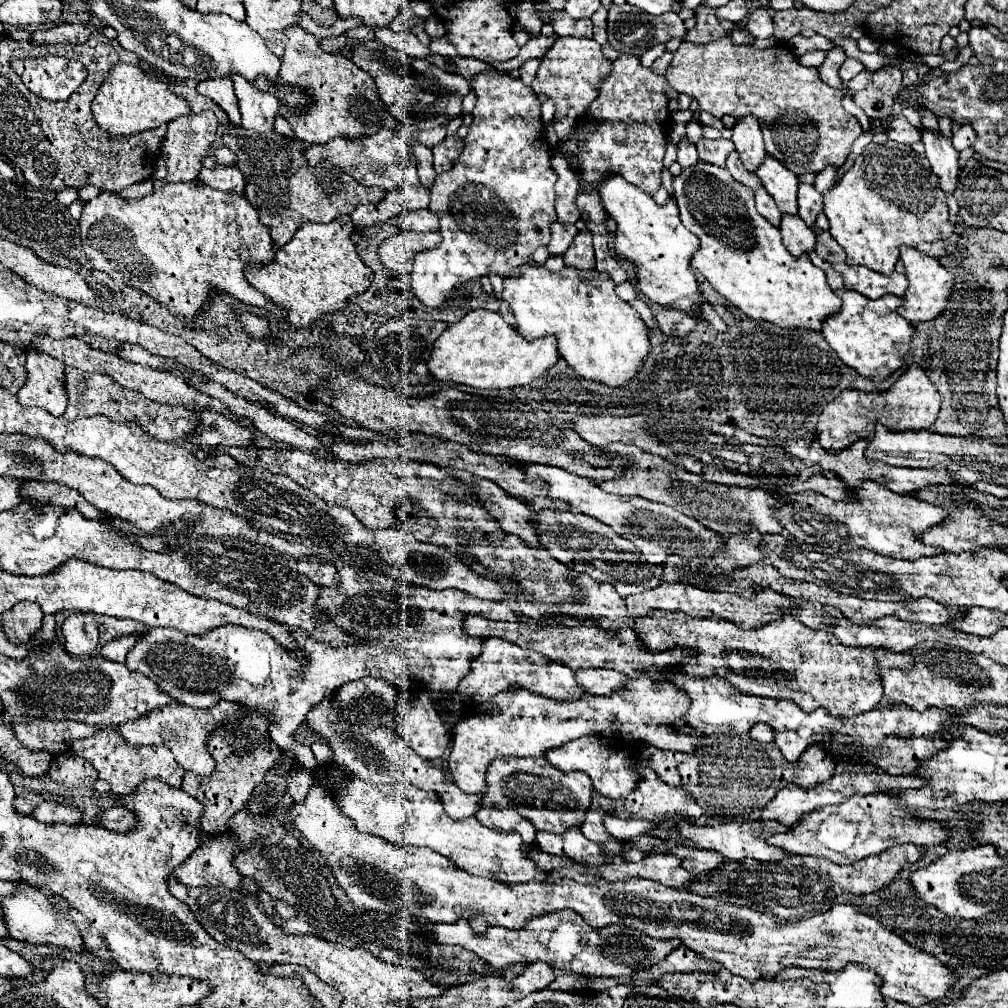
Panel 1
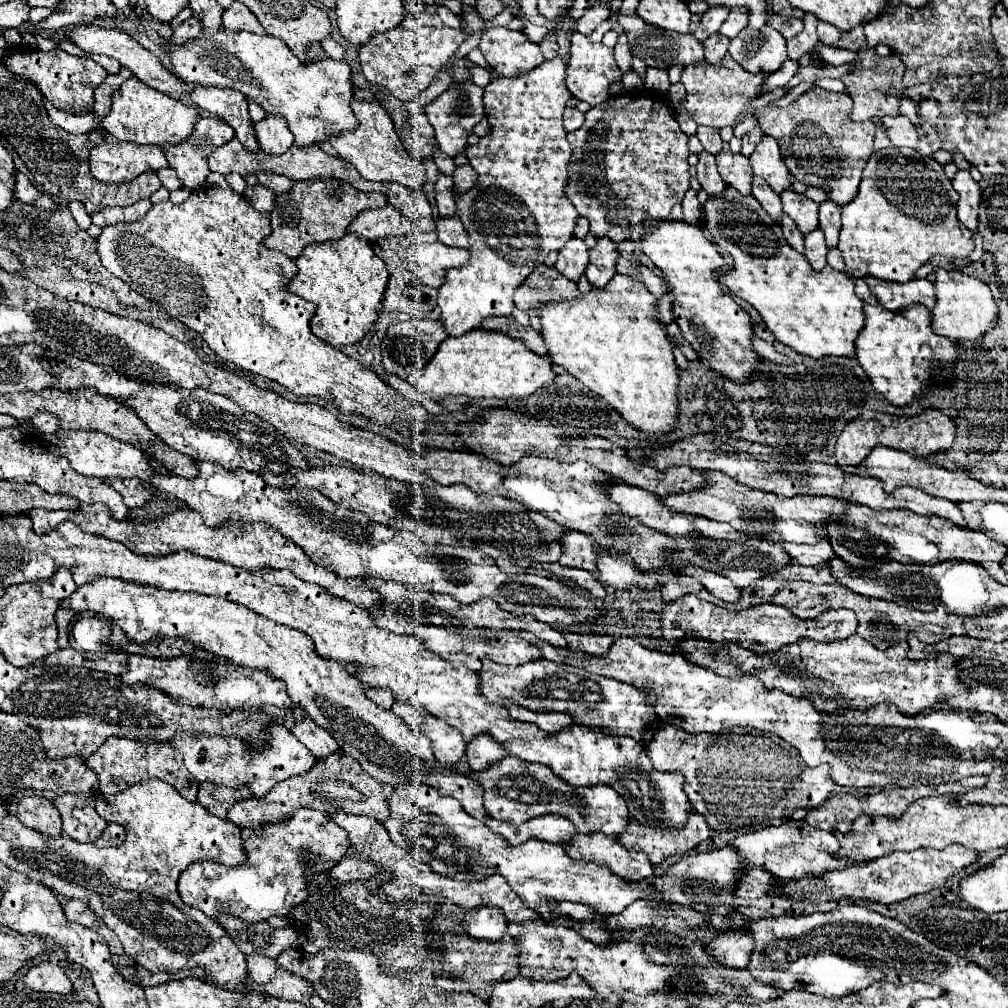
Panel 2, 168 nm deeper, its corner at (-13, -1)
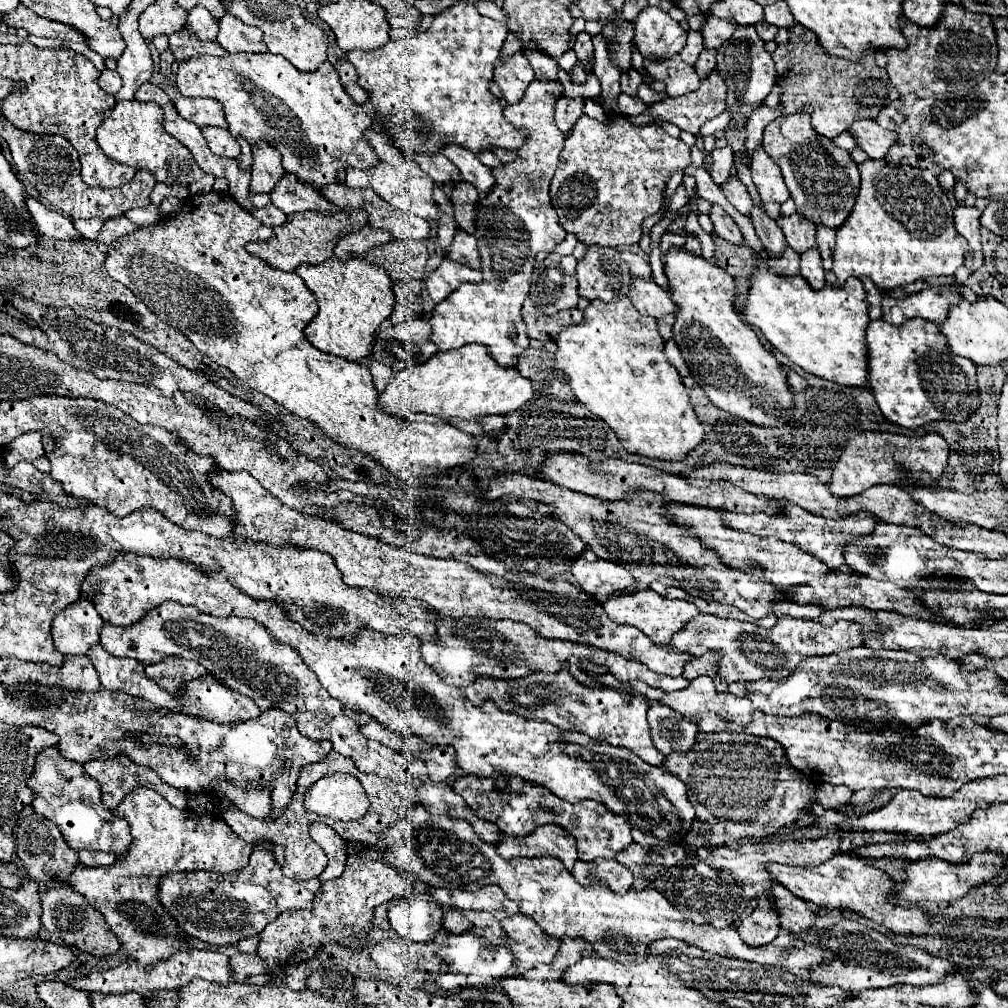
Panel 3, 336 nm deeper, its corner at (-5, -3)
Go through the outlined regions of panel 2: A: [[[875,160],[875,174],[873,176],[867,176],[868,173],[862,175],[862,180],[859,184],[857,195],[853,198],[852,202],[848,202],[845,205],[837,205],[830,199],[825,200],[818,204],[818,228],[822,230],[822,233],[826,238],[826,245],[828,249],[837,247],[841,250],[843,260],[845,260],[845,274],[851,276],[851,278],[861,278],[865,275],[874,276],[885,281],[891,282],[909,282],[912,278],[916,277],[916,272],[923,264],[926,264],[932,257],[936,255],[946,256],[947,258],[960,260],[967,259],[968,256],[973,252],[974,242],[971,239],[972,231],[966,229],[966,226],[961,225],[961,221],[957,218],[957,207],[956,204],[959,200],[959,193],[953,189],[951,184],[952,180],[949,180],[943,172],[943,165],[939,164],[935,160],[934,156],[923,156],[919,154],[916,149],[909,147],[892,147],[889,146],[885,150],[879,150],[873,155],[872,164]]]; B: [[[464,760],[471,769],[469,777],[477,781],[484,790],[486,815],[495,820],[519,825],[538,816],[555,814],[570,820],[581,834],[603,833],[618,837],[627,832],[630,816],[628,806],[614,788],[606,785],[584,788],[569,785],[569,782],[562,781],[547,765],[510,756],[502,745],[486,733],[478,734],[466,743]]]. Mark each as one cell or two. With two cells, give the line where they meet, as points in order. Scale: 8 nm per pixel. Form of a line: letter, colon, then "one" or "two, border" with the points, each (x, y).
A: two, border (842, 205), (841, 227), (836, 246)
B: two, border (509, 756), (505, 755), (484, 769), (471, 771)

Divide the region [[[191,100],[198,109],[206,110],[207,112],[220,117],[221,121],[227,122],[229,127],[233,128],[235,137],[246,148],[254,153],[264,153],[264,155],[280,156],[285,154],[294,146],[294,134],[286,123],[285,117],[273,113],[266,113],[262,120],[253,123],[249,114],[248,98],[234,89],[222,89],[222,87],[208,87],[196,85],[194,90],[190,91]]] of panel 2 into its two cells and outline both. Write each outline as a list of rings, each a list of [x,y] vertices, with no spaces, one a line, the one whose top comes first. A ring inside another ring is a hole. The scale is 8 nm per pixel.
[[[196,85],[190,91],[191,100],[198,109],[220,117],[233,128],[235,137],[246,148],[254,153],[262,153],[255,135],[254,123],[248,108],[248,98],[234,89]]]
[[[266,113],[262,120],[254,123],[254,129],[264,155],[280,156],[294,146],[294,134],[282,115]]]

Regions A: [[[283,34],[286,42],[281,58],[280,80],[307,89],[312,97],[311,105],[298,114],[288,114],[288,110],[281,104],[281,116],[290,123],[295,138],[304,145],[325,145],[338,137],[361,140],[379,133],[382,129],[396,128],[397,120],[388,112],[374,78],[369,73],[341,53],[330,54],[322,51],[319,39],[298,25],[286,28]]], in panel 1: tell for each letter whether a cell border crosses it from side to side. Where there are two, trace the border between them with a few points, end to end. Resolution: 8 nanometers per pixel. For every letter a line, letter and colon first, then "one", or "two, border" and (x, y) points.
A: one

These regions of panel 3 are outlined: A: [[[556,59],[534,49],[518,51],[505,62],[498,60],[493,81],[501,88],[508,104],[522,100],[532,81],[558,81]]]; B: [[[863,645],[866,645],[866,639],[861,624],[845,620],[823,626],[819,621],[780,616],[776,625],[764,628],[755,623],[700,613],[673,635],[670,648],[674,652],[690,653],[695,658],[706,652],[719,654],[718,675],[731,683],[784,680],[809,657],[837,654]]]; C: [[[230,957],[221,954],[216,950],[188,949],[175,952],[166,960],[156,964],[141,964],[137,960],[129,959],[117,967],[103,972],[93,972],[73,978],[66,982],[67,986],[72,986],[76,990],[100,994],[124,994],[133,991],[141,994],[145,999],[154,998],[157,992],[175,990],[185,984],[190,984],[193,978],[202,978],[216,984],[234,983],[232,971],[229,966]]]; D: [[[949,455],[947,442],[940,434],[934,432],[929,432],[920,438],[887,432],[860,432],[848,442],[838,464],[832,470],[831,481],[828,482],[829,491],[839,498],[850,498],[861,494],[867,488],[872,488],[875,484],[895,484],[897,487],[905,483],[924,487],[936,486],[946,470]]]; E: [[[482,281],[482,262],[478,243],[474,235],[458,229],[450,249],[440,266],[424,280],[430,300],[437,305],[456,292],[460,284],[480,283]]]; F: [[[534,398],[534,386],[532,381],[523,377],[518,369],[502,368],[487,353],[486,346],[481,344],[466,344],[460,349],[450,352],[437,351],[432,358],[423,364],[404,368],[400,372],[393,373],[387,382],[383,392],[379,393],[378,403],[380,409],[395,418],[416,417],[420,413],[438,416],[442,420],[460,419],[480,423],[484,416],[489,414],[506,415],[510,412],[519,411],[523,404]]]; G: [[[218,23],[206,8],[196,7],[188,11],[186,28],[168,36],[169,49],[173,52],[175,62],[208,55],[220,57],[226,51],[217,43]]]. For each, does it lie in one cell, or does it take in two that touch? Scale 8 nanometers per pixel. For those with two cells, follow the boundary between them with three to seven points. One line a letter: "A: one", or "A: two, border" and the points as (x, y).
A: two, border (523, 52), (532, 68), (535, 79)
B: one
C: one
D: one
E: two, border (445, 257), (463, 263), (481, 272)
F: one
G: two, border (186, 26), (200, 41), (215, 41)

